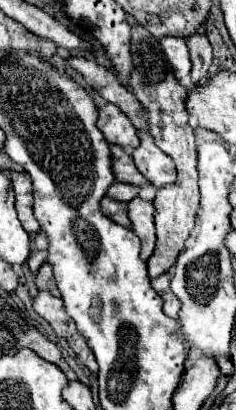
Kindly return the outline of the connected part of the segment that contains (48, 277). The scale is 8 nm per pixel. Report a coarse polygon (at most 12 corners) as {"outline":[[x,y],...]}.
{"outline":[[50,264],[36,274],[36,288],[60,296]]}

